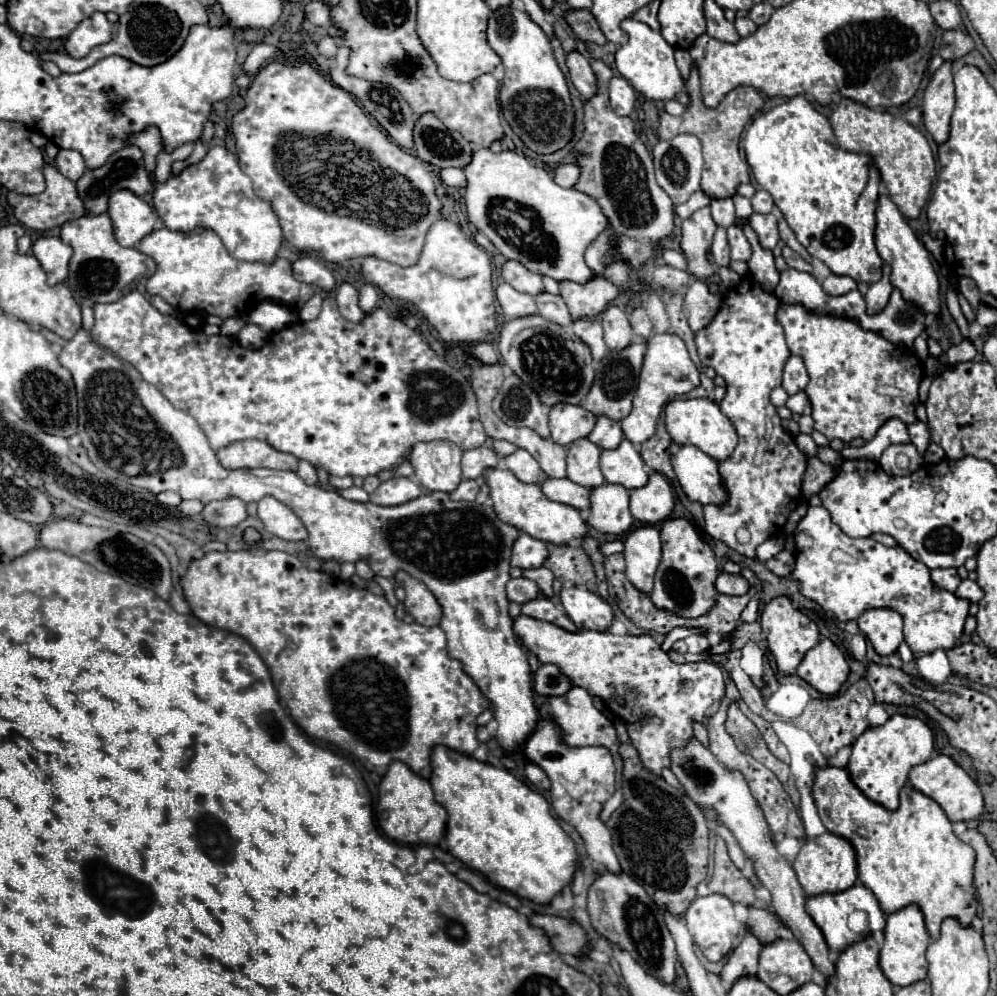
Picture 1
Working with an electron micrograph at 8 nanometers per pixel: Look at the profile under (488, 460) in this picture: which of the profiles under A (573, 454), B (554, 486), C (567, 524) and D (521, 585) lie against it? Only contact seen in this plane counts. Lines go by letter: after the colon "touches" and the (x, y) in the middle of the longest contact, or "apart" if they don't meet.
A: apart
B: apart
C: touches (490, 469)
D: apart

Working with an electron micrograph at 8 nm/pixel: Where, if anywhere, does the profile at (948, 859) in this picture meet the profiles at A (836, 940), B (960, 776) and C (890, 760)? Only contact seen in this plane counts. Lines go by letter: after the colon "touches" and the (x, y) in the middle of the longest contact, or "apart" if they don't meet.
A: touches (874, 896)
B: touches (932, 799)
C: touches (872, 799)

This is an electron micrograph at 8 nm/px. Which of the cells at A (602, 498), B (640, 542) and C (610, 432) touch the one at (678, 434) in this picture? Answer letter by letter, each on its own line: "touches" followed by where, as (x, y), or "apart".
A: apart
B: apart
C: apart

